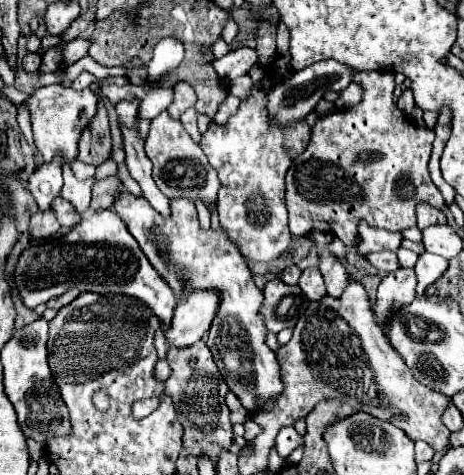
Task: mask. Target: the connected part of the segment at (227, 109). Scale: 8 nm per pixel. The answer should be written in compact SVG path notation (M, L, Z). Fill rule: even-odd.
M229 95L221 105L219 105L219 111L217 111L217 115L215 115L215 123L219 123L219 125L225 125L227 123L227 119L237 111L237 107L239 107L239 97L235 97L235 95Z

